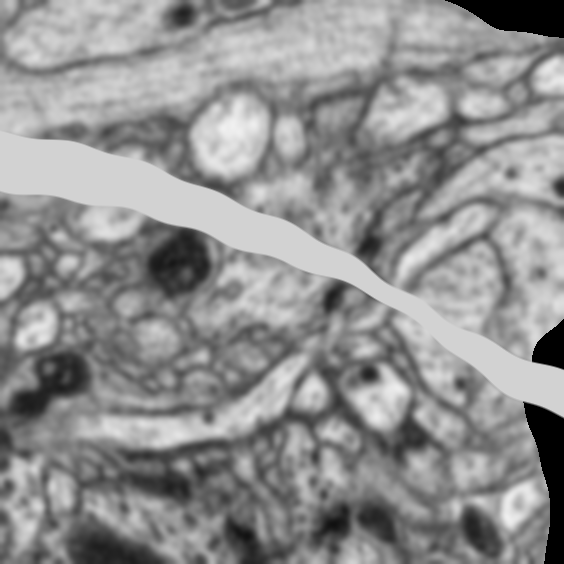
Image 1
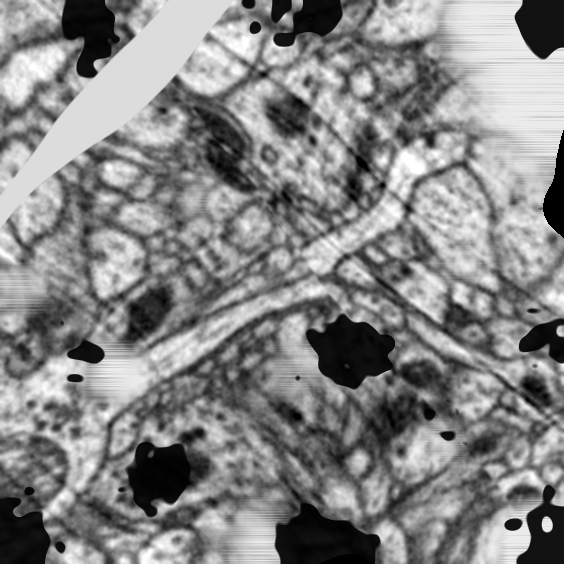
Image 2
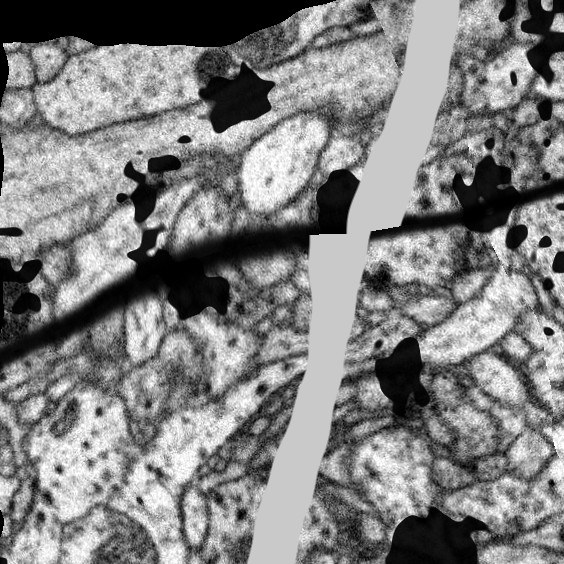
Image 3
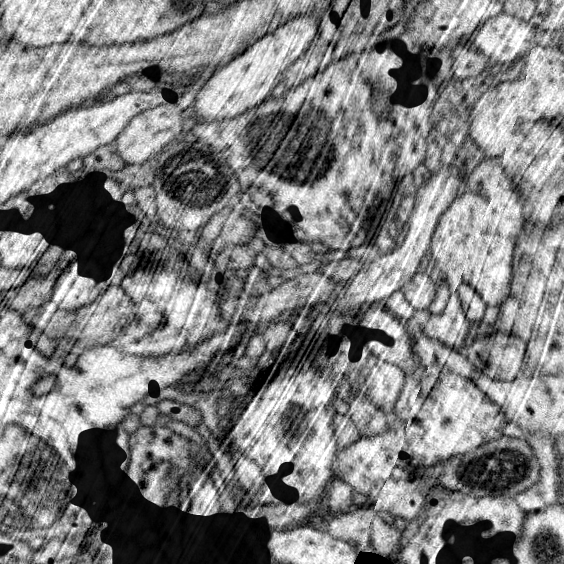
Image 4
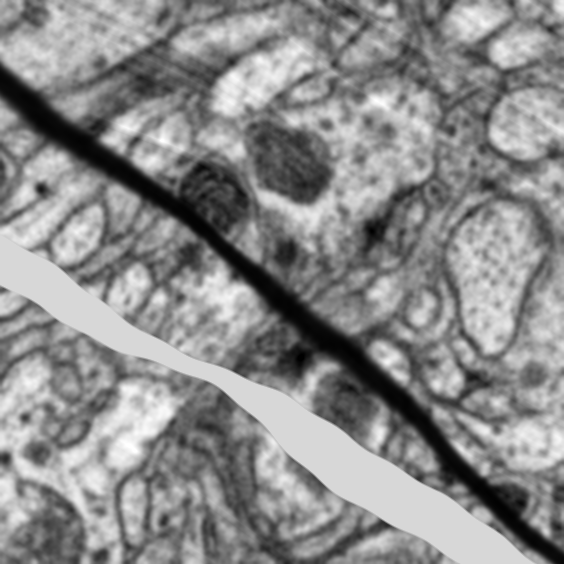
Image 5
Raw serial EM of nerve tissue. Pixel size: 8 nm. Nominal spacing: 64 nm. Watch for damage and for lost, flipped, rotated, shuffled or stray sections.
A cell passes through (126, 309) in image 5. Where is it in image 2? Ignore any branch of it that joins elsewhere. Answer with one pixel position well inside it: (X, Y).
(116, 263)

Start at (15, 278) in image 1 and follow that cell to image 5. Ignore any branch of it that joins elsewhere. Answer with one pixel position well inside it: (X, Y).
(83, 235)

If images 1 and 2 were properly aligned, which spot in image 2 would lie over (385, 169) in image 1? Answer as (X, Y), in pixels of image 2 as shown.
(377, 70)

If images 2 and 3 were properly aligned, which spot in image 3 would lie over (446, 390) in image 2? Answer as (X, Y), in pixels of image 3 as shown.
(554, 475)

